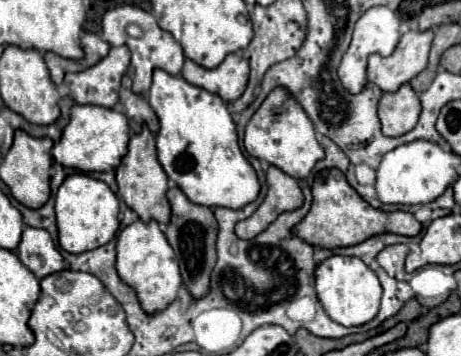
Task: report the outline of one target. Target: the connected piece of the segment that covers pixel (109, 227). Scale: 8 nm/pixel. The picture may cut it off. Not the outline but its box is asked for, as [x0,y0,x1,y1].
[55,175,119,255]

